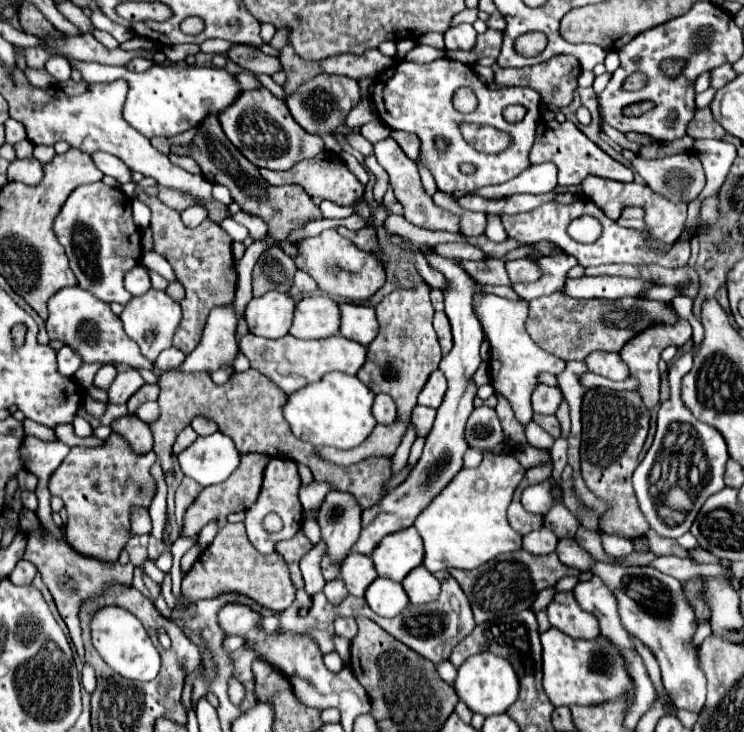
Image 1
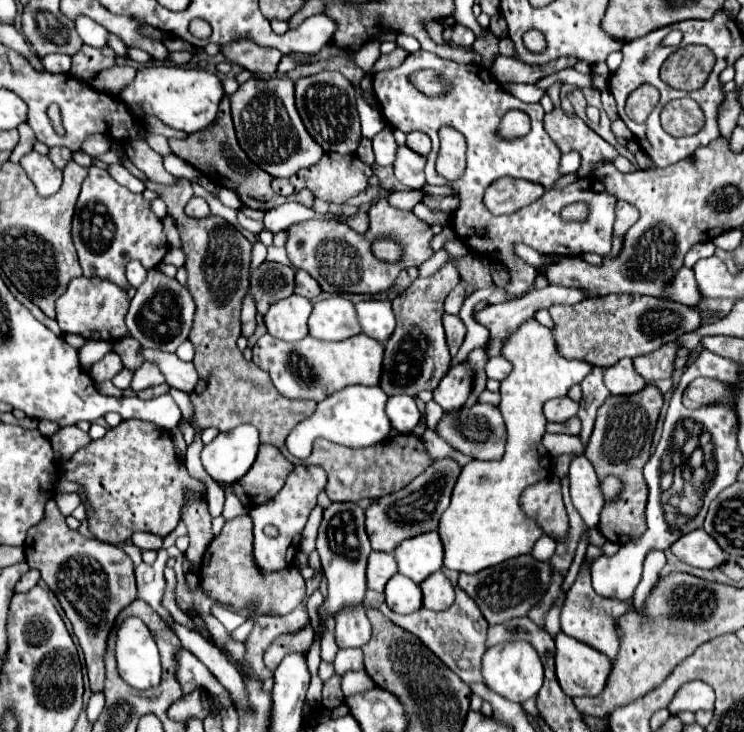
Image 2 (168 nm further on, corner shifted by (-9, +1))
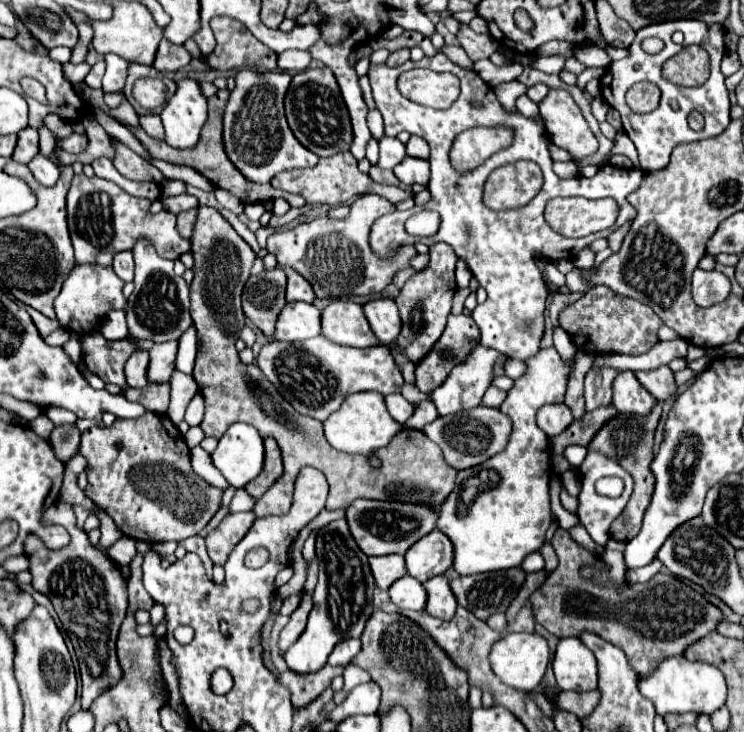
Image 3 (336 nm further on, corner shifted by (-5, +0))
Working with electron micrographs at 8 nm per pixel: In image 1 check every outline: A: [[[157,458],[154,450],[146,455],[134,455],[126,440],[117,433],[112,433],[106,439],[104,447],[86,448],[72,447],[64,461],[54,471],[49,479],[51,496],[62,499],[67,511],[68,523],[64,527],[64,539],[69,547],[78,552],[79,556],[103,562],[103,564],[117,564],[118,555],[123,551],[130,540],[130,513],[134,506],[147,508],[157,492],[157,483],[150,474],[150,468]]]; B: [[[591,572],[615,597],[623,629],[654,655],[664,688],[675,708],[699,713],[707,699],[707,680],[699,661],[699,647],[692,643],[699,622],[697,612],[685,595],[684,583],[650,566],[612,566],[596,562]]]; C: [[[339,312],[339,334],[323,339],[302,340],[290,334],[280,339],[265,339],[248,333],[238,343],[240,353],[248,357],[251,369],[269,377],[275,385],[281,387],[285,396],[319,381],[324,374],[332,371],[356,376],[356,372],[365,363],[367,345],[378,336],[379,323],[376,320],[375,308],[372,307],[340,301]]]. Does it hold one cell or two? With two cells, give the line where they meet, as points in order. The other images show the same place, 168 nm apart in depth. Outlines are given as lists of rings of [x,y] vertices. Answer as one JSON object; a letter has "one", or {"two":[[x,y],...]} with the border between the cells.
{"A":"one","B":"one","C":{"two":[[338,334],[355,340],[366,347]]}}

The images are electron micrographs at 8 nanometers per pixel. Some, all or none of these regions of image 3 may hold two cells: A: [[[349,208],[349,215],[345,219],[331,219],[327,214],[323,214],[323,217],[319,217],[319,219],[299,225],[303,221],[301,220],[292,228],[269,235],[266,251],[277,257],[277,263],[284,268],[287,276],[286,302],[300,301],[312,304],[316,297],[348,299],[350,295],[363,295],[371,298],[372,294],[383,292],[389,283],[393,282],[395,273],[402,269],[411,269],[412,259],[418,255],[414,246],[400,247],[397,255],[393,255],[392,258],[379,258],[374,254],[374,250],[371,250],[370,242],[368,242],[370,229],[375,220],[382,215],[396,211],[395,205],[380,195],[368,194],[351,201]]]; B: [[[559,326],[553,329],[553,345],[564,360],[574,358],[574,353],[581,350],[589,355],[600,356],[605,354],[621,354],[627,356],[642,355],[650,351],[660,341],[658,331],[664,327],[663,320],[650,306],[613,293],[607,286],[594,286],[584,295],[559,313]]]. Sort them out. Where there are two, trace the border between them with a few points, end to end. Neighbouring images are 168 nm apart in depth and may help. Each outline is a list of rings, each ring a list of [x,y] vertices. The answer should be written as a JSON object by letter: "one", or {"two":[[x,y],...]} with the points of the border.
{"A":{"two":[[284,268],[291,267],[297,271],[310,285],[316,296]]},"B":{"two":[[558,326],[566,333],[577,350]]}}

